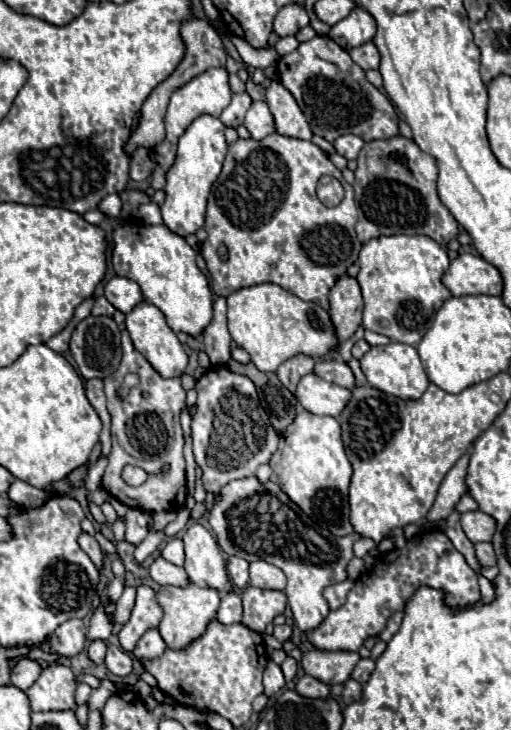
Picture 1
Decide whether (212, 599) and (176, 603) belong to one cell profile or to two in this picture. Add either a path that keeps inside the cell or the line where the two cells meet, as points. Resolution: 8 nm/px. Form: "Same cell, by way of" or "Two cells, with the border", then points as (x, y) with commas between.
Same cell, by way of (212, 595)

